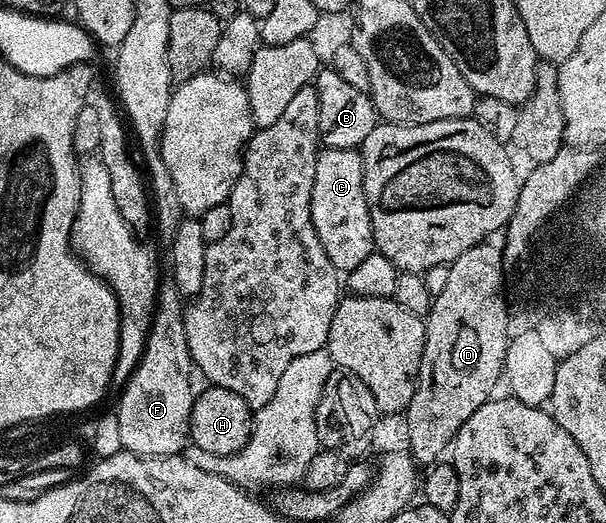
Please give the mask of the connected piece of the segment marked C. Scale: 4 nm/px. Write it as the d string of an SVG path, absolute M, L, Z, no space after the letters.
M323 147L317 157L317 173L313 173L313 193L311 194L311 216L313 229L317 229L317 237L321 241L321 249L325 249L325 257L333 261L335 270L340 273L352 271L365 257L375 251L375 238L369 217L369 205L365 197L365 169L363 156L358 150L329 149Z

